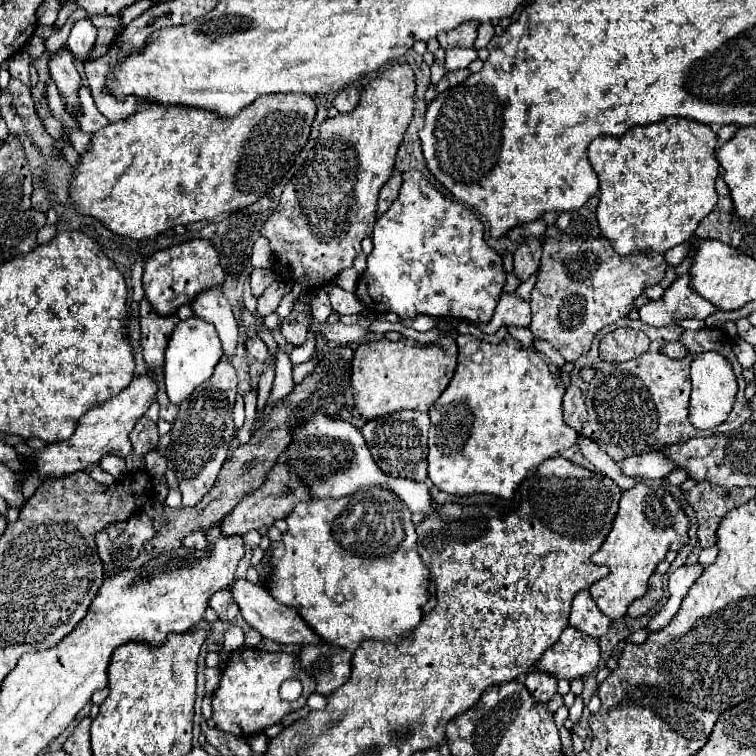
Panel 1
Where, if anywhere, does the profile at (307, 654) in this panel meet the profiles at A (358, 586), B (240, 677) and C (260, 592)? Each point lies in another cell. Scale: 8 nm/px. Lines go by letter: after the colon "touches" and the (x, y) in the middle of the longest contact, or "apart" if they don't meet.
A: touches (337, 645)
B: touches (307, 672)
C: touches (313, 644)

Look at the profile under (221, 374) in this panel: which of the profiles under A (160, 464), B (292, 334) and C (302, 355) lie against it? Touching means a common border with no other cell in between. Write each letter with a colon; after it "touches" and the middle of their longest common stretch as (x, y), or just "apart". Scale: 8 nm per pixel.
A: touches (166, 461)
B: apart
C: apart

